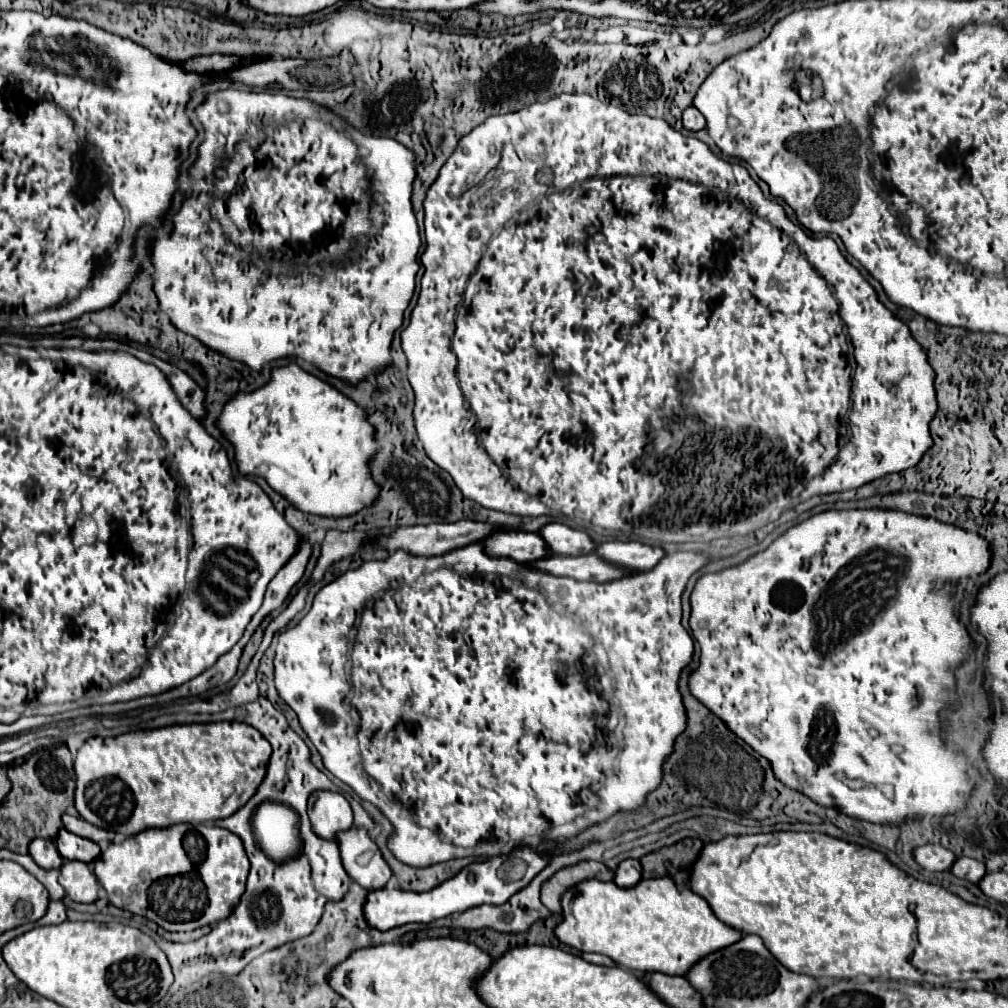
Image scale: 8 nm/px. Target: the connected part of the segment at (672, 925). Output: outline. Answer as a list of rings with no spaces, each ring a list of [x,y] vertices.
[[[655,878],[641,880],[633,888],[619,888],[615,882],[599,882],[585,880],[571,890],[567,890],[561,898],[563,904],[563,922],[555,928],[555,934],[561,942],[581,950],[581,952],[597,952],[613,958],[619,966],[625,966],[635,972],[663,972],[669,976],[685,976],[703,954],[711,954],[711,950],[721,950],[721,946],[731,946],[743,938],[741,930],[735,930],[721,922],[705,898],[695,894],[689,888],[679,890],[671,878]]]

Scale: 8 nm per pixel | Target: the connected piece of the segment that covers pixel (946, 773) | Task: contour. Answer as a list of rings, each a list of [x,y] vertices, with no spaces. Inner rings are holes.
[[[829,510],[829,512],[821,512],[821,514],[815,514],[811,516],[809,520],[789,528],[783,536],[779,536],[765,552],[761,554],[755,554],[751,558],[747,558],[743,564],[735,566],[735,568],[727,568],[719,574],[705,574],[703,578],[697,580],[695,584],[695,590],[691,594],[691,620],[689,620],[689,626],[691,626],[691,632],[693,632],[693,638],[701,644],[701,666],[689,676],[689,688],[691,688],[691,694],[703,702],[713,714],[717,714],[739,738],[743,738],[755,752],[759,752],[761,756],[765,756],[767,760],[771,760],[771,766],[773,766],[773,772],[775,776],[791,786],[793,790],[799,790],[803,794],[807,794],[811,800],[815,800],[817,804],[821,806],[835,806],[839,808],[841,812],[853,816],[853,818],[865,818],[869,822],[877,822],[877,824],[903,824],[907,818],[917,818],[917,816],[945,816],[945,814],[955,814],[963,808],[963,802],[967,798],[967,792],[971,790],[971,782],[969,782],[969,776],[965,774],[969,764],[965,760],[963,754],[953,754],[945,748],[945,744],[941,742],[941,738],[935,734],[935,730],[939,728],[939,710],[943,708],[953,708],[953,704],[957,702],[957,694],[953,692],[955,690],[955,678],[951,674],[949,678],[949,672],[951,668],[959,666],[961,662],[969,660],[971,652],[973,652],[973,642],[969,640],[967,632],[963,630],[963,626],[959,624],[957,620],[957,614],[955,614],[955,606],[957,606],[957,596],[955,596],[955,588],[949,586],[951,582],[955,580],[963,580],[963,578],[969,578],[969,576],[977,576],[981,572],[985,572],[991,564],[991,548],[989,548],[989,542],[985,538],[981,538],[979,534],[973,534],[973,532],[965,532],[957,526],[951,526],[951,524],[943,524],[939,520],[933,520],[933,518],[923,518],[923,516],[913,516],[913,514],[903,514],[903,512],[897,512],[897,510]]]

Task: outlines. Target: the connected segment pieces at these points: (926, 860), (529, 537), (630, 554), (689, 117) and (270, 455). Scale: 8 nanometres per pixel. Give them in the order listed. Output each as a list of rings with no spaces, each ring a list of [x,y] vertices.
[[[939,844],[919,846],[919,848],[915,848],[913,856],[915,856],[915,862],[917,862],[921,868],[931,870],[931,872],[949,870],[951,864],[955,862],[955,854],[949,852],[947,848],[939,846]]]
[[[521,530],[495,532],[485,540],[485,552],[491,556],[507,556],[523,564],[551,556],[551,550],[547,550],[547,544],[543,544],[541,534]]]
[[[603,542],[595,550],[603,560],[627,566],[637,572],[647,572],[657,566],[657,562],[665,556],[663,548],[649,546],[643,542]]]
[[[689,106],[689,108],[683,112],[683,126],[685,126],[687,130],[691,130],[691,132],[697,132],[697,130],[705,128],[705,118],[703,118],[703,114],[701,114],[697,108]]]
[[[297,364],[275,368],[271,382],[251,394],[237,394],[225,404],[217,426],[235,446],[235,458],[241,474],[265,478],[267,484],[287,498],[295,508],[319,516],[351,516],[363,506],[369,506],[379,488],[371,478],[369,460],[373,458],[377,444],[373,440],[373,426],[365,418],[365,410],[355,406],[353,400],[337,392],[327,382],[307,374]]]

